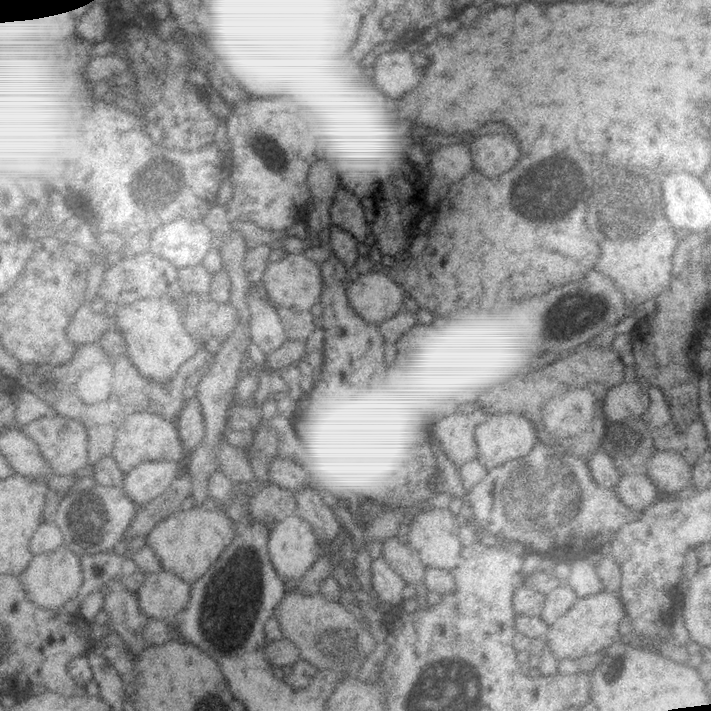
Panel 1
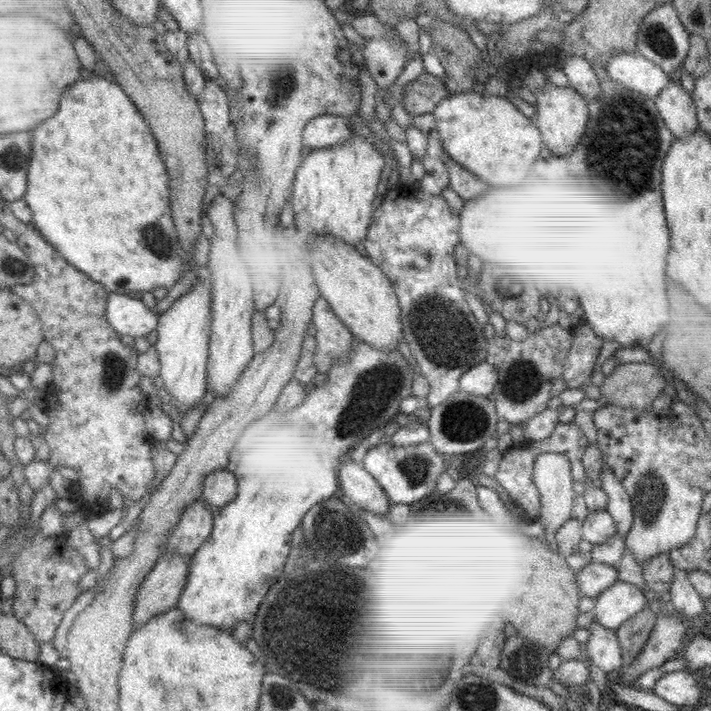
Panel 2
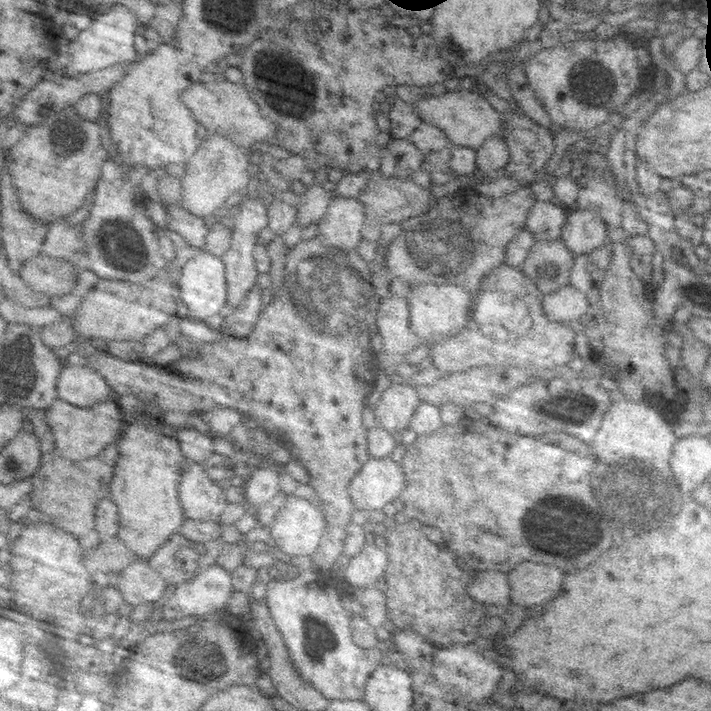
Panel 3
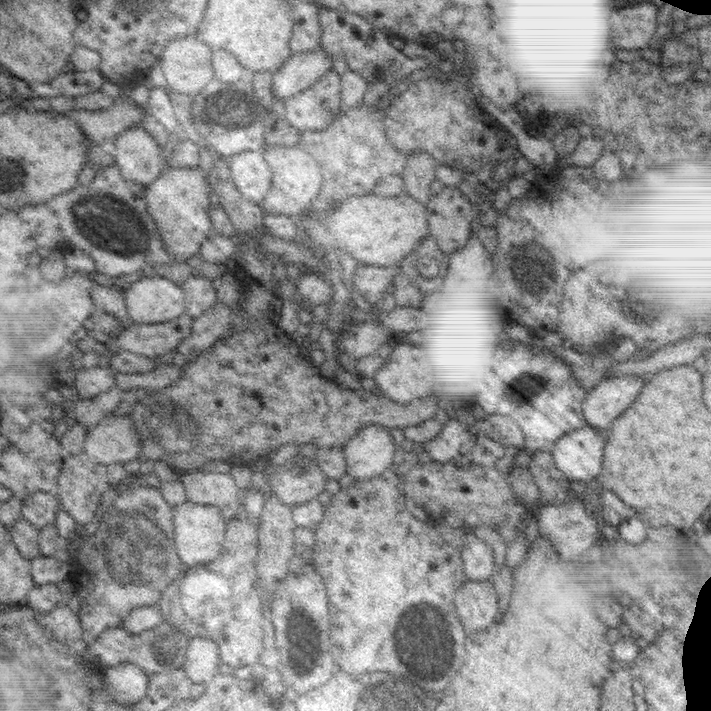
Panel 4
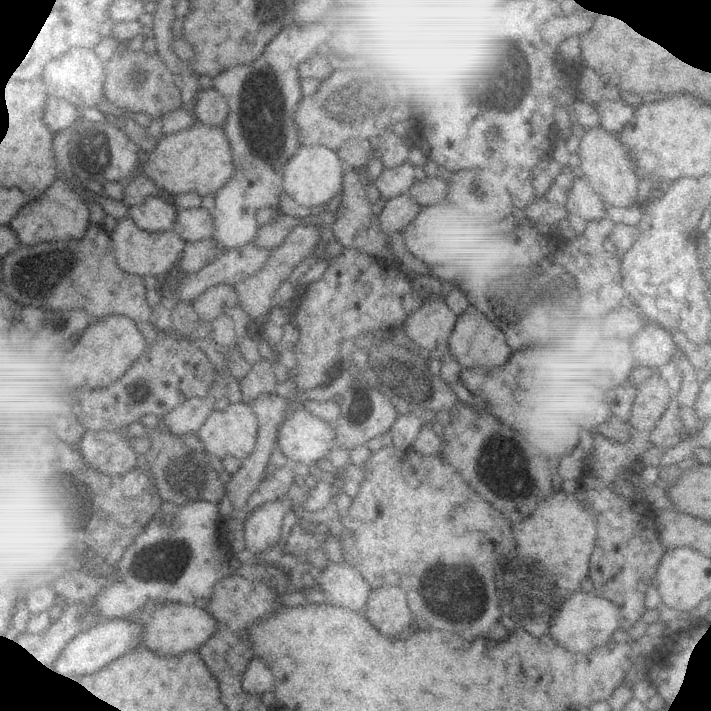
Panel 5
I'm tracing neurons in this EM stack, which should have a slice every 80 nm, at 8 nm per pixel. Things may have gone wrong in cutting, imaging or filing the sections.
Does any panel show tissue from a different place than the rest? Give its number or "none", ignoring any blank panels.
2

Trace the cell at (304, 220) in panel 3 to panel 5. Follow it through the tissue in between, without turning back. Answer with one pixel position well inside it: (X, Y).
(398, 213)

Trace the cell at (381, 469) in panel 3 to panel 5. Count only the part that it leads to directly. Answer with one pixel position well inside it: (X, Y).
(304, 438)

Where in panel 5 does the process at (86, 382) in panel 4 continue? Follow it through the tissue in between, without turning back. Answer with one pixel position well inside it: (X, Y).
(397, 181)

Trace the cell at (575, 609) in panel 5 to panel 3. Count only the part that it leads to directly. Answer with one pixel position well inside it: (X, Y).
(694, 461)

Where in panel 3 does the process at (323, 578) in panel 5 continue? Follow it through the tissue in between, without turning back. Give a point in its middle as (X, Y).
(492, 588)

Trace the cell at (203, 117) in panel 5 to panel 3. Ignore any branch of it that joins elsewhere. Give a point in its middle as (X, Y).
(57, 278)

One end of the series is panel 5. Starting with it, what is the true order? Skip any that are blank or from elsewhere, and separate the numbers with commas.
5, 1, 4, 3

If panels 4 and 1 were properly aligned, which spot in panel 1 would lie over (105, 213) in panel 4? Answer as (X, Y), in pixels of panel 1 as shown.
(225, 615)

